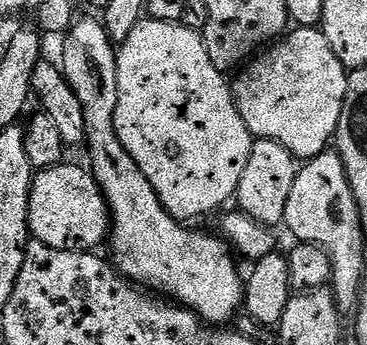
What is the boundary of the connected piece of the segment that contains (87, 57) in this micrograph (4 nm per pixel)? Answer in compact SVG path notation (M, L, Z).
M91 16L85 17L84 20L83 17L76 19L64 40L67 41L63 44L63 60L61 59L63 76L69 82L73 94L81 98L81 110L85 110L85 149L87 148L88 154L91 155L89 171L99 183L103 197L107 199L107 209L111 211L109 245L111 244L111 252L115 255L115 268L123 275L123 279L131 281L132 285L142 286L176 305L189 309L200 320L212 326L230 325L240 315L245 304L245 280L242 275L239 277L239 268L235 265L236 257L229 251L227 241L218 235L215 237L207 232L198 232L195 226L188 226L170 216L163 209L163 204L157 198L149 178L141 174L139 161L132 158L131 150L119 141L117 48L109 38L102 19L95 17L94 20Z

